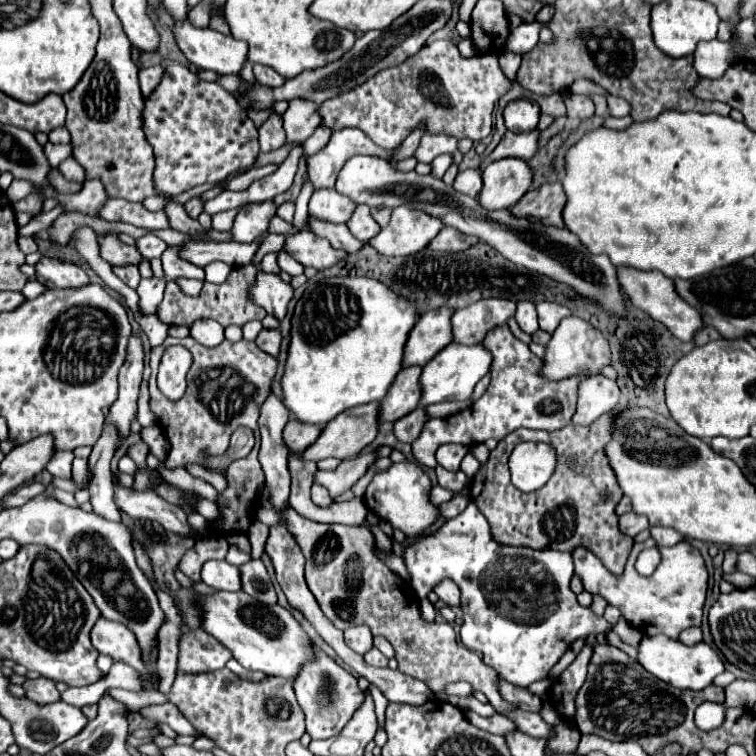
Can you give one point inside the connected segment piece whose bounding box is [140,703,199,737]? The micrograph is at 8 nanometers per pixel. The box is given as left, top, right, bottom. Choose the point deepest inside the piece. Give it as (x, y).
(167, 713)

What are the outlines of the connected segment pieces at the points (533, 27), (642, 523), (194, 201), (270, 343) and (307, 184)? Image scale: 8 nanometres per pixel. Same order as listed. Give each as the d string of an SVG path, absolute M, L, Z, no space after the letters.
M534 21L533 23L521 24L511 30L509 40L506 43L506 50L524 54L529 52L539 41L539 32L547 24Z
M629 511L629 513L625 513L625 515L619 517L619 527L621 527L621 531L625 535L635 537L637 533L649 529L649 521L647 521L647 517L641 517L639 513L631 513Z
M201 195L191 197L191 199L185 203L185 211L189 213L189 217L197 219L197 215L203 211L203 201L201 201Z
M263 329L263 331L257 335L255 343L257 343L257 347L263 349L265 353L277 357L277 353L279 353L279 331L277 331L277 329L269 329L269 331Z
M307 177L297 198L294 219L292 222L299 231L305 229L305 223L308 219L308 202L313 191L314 187Z

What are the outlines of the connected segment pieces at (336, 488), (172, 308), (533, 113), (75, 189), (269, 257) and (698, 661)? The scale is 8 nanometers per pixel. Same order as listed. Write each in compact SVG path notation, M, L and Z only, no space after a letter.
M373 449L369 453L361 453L361 455L353 457L353 459L345 459L335 471L317 469L317 481L315 483L329 489L331 497L335 499L343 491L351 489L355 485L355 481L359 477L363 477L365 471L375 463L375 459L377 459L377 449Z
M255 265L235 267L231 271L231 275L227 277L225 283L221 283L221 285L205 283L203 289L201 289L201 293L197 297L185 295L177 283L167 283L165 299L161 301L161 305L157 309L157 315L159 315L159 319L165 325L185 325L185 327L191 327L197 319L207 319L207 317L209 319L215 319L223 327L227 327L227 325L239 325L241 327L243 323L253 321L253 319L259 319L261 321L267 315L265 309L261 309L259 305L251 303L249 297L247 297L247 287L253 281L255 273L257 273L257 267Z
M515 99L507 103L503 111L505 127L513 133L531 131L537 127L539 121L539 105L533 99Z
M53 167L53 169L49 171L49 183L51 183L51 187L53 187L57 193L79 193L81 187L83 187L83 183L67 181L57 167Z
M271 252L266 254L261 261L260 267L265 272L279 273L281 270L277 262L277 253Z
M653 635L653 637L643 637L641 645L639 645L639 663L653 673L657 679L679 687L679 689L691 689L691 691L701 691L707 685L713 683L713 679L725 671L725 665L721 661L721 657L717 655L715 649L711 649L707 643L697 643L697 645L683 645L679 641L673 641L665 635Z

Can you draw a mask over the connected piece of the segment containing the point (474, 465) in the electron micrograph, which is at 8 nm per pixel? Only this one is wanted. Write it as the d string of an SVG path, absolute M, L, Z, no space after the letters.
M467 453L465 459L463 459L463 463L461 463L461 471L463 471L467 477L473 477L479 467L481 467L481 463L475 459L475 455L473 455L473 453Z

